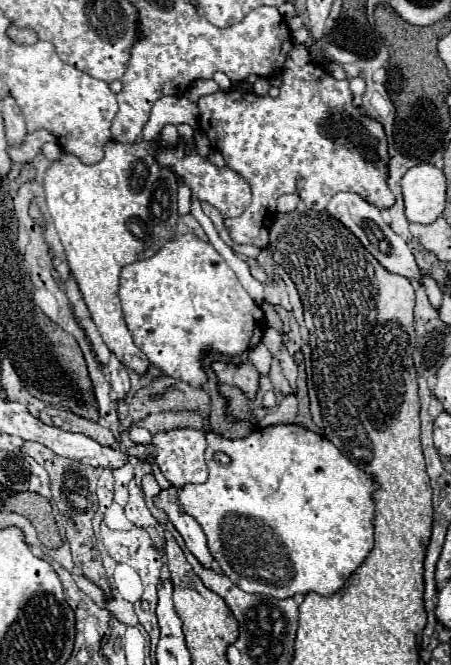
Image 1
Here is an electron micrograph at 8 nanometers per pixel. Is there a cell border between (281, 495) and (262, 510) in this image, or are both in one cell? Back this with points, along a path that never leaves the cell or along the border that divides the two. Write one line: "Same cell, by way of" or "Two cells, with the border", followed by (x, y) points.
Same cell, by way of (274, 507)

